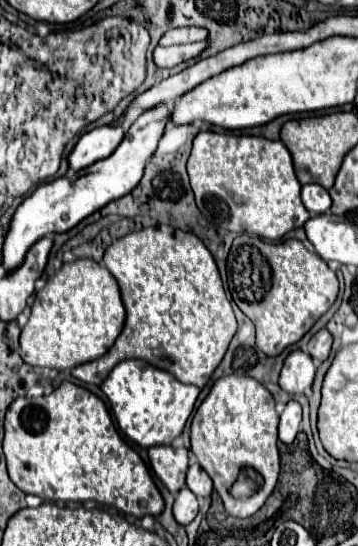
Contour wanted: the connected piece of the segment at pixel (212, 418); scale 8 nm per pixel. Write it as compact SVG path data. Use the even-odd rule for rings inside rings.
M220 377L208 397L200 403L192 427L192 453L196 455L200 467L210 475L214 481L214 489L218 491L224 509L232 517L250 517L254 515L272 493L278 473L280 473L280 455L278 455L278 413L274 409L274 399L270 391L250 377ZM242 467L256 469L262 479L264 487L258 489L252 497L244 501L232 499L228 495L228 487L236 481Z

